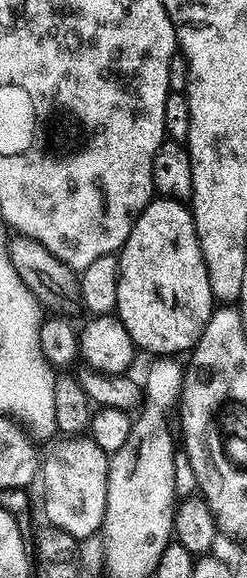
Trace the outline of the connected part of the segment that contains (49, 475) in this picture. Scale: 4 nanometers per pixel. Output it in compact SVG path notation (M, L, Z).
M66 437L50 452L45 452L40 463L40 492L48 521L56 529L72 538L85 541L89 535L97 536L102 529L108 501L108 452L100 449L89 437Z

